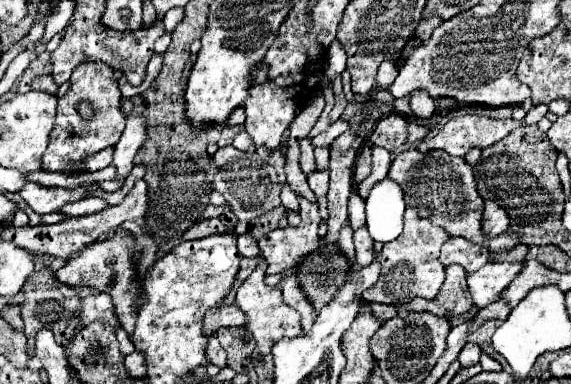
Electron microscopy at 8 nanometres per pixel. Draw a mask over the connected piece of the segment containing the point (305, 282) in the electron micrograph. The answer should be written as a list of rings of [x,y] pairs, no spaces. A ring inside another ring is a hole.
[[[326,238],[318,240],[316,252],[302,256],[302,260],[296,264],[300,288],[316,312],[332,302],[340,286],[348,282],[350,272],[352,266],[348,256],[344,256],[336,244],[328,244]]]

